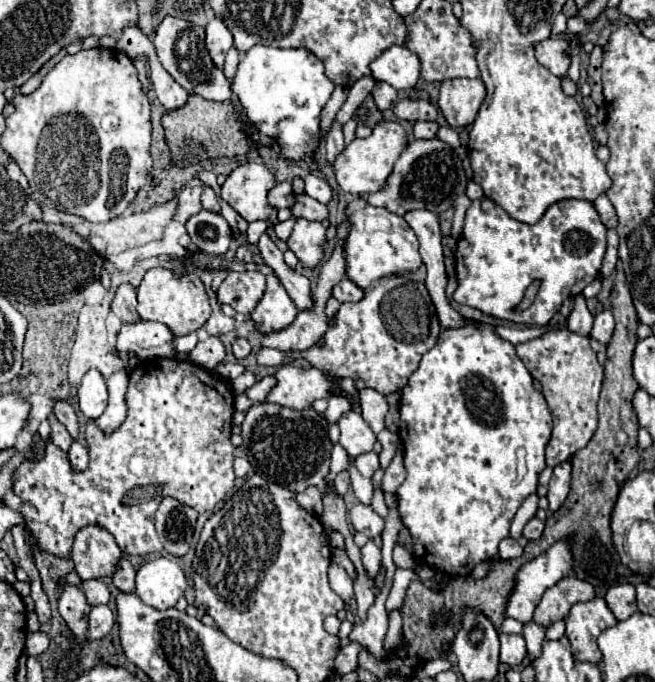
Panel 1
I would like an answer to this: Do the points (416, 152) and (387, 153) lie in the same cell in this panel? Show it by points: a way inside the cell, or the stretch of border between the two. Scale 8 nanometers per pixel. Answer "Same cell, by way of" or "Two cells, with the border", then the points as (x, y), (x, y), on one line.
Two cells, with the border (367, 197), (374, 192), (379, 192), (386, 186), (388, 176), (390, 176), (400, 154), (407, 148), (409, 143)

